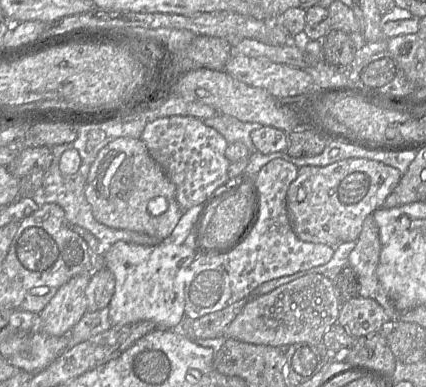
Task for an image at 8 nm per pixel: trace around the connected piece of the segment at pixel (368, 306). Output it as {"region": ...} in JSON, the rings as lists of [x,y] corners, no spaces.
{"region":[[[353,297],[342,302],[337,323],[343,326],[354,338],[360,338],[379,331],[389,315],[375,300]]]}

